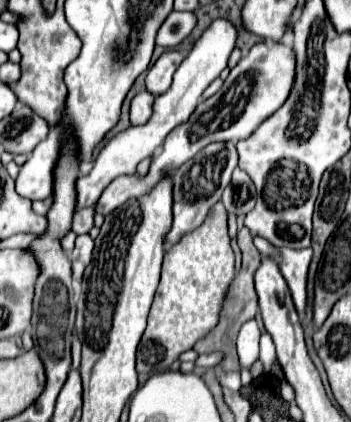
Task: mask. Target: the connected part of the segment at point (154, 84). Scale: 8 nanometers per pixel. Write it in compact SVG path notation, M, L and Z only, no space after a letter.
M166 51L148 71L146 75L146 89L152 95L162 95L172 85L172 75L178 65L184 61L184 55L178 51Z

